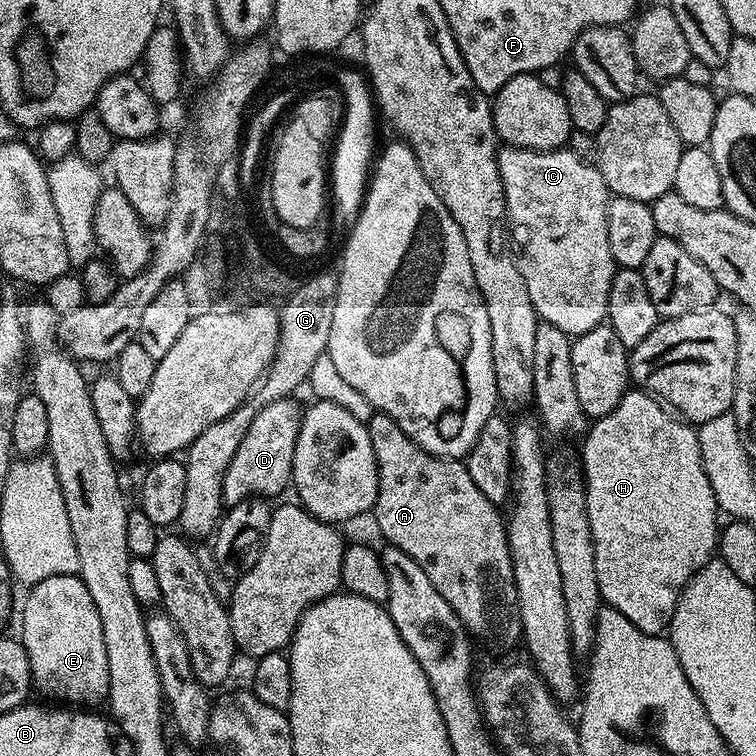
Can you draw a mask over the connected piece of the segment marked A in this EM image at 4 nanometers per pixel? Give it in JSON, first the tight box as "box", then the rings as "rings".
{"box":[366,411,522,648],"rings":[[[373,411],[372,417],[366,423],[370,434],[370,442],[374,446],[374,458],[376,459],[378,478],[380,479],[374,517],[376,516],[377,530],[385,536],[383,539],[394,545],[398,550],[406,550],[406,554],[410,554],[410,558],[414,558],[414,562],[418,562],[418,566],[422,566],[422,570],[426,570],[426,575],[430,577],[430,582],[434,582],[438,594],[442,594],[442,598],[446,598],[446,602],[450,602],[450,606],[456,611],[458,618],[477,641],[480,639],[482,643],[489,644],[492,648],[512,648],[515,644],[519,645],[522,640],[522,633],[520,631],[518,586],[514,586],[514,564],[510,558],[508,526],[501,509],[492,504],[490,498],[486,498],[486,494],[482,494],[482,490],[478,490],[478,486],[474,486],[474,478],[470,478],[470,470],[463,459],[446,460],[443,456],[435,456],[426,450],[422,450],[422,446],[418,446],[413,442],[402,430],[402,426],[398,426],[398,422],[394,422],[394,418],[390,418],[385,412]]]}

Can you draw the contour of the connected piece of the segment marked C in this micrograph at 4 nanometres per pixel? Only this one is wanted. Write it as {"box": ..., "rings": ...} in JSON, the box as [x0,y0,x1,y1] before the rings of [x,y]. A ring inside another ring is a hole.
{"box":[496,147,618,338],"rings":[[[501,147],[496,153],[498,158],[498,174],[502,178],[502,190],[506,198],[506,221],[507,231],[510,233],[510,244],[514,249],[514,259],[518,266],[518,274],[522,274],[522,282],[526,282],[526,290],[530,294],[530,302],[534,306],[537,317],[543,323],[550,326],[558,326],[570,338],[575,338],[594,330],[600,324],[605,323],[608,311],[606,302],[610,298],[610,282],[614,278],[618,265],[612,260],[610,254],[610,238],[606,238],[606,210],[610,193],[606,182],[603,181],[600,169],[595,163],[578,158],[574,153],[567,150],[555,152],[535,152],[525,148]]]}

